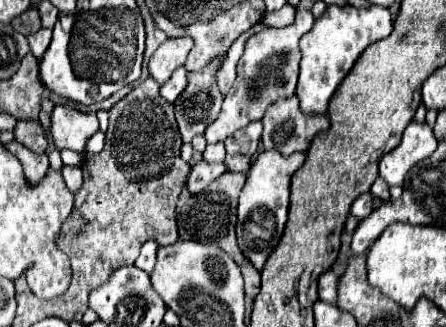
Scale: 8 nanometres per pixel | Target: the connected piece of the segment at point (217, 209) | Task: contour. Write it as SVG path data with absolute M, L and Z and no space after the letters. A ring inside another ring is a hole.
M224 173L214 183L210 183L204 191L192 195L186 201L186 205L180 209L180 213L178 213L178 233L180 233L180 239L186 239L186 241L216 243L218 247L222 247L240 265L240 269L244 273L244 279L246 279L246 295L254 299L258 295L258 291L260 291L260 273L254 269L254 265L238 249L236 233L234 233L236 205L238 205L238 195L240 195L244 183L246 183L244 175Z

